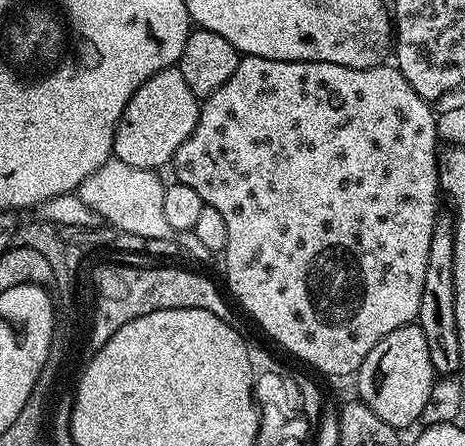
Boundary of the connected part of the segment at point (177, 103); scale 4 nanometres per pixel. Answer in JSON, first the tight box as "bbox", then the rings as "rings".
{"bbox":[113,66,200,171],"rings":[[[177,66],[166,67],[160,73],[148,77],[148,81],[144,81],[144,85],[136,89],[136,93],[130,98],[120,117],[114,134],[113,158],[124,161],[124,165],[136,165],[136,169],[145,171],[158,171],[165,163],[167,166],[173,160],[176,149],[180,149],[180,145],[184,145],[192,129],[196,129],[199,106],[200,101],[192,93],[192,89],[188,89],[188,81],[184,81]]]}

